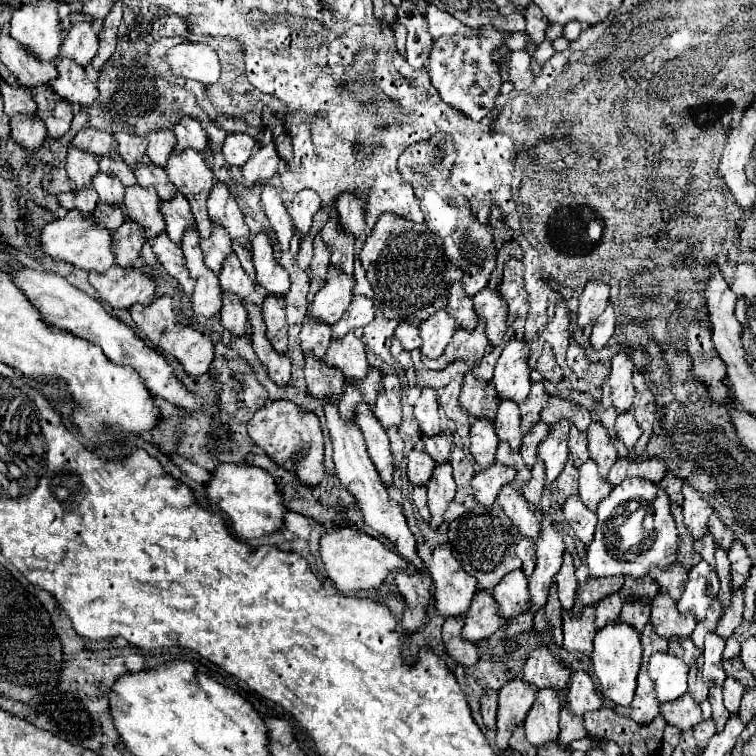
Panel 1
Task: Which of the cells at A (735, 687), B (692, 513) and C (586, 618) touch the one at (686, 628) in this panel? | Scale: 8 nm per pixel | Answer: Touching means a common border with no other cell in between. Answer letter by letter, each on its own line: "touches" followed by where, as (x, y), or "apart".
A: apart
B: apart
C: apart

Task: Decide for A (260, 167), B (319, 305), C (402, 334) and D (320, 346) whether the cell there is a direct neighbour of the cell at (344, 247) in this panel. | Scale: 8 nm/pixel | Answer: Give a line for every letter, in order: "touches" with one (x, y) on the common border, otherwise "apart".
A: apart
B: touches (341, 268)
C: apart
D: apart

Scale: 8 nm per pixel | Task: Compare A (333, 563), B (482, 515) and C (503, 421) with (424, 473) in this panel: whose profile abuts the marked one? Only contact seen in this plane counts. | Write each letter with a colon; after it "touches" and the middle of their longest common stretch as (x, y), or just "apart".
A: apart
B: apart
C: apart

